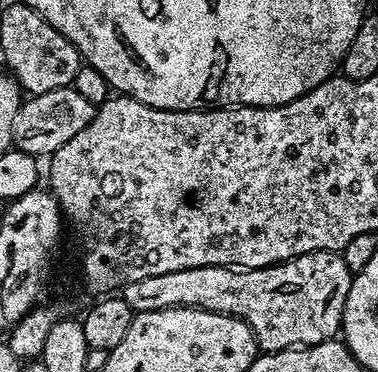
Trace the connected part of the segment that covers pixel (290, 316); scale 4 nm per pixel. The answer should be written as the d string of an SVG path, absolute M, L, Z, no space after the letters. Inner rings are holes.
M309 252L298 256L295 260L285 260L282 264L273 264L270 268L248 268L239 270L236 268L217 268L216 266L204 266L203 268L189 268L188 270L176 270L172 274L156 274L152 278L144 278L140 282L132 282L121 289L120 295L128 302L128 306L134 313L151 312L152 310L164 310L165 308L203 308L209 312L219 312L225 316L237 316L243 320L252 330L254 341L262 352L279 352L285 348L304 348L308 344L319 344L325 340L335 339L339 335L342 326L342 315L348 298L352 273L344 262L344 258L338 252Z

